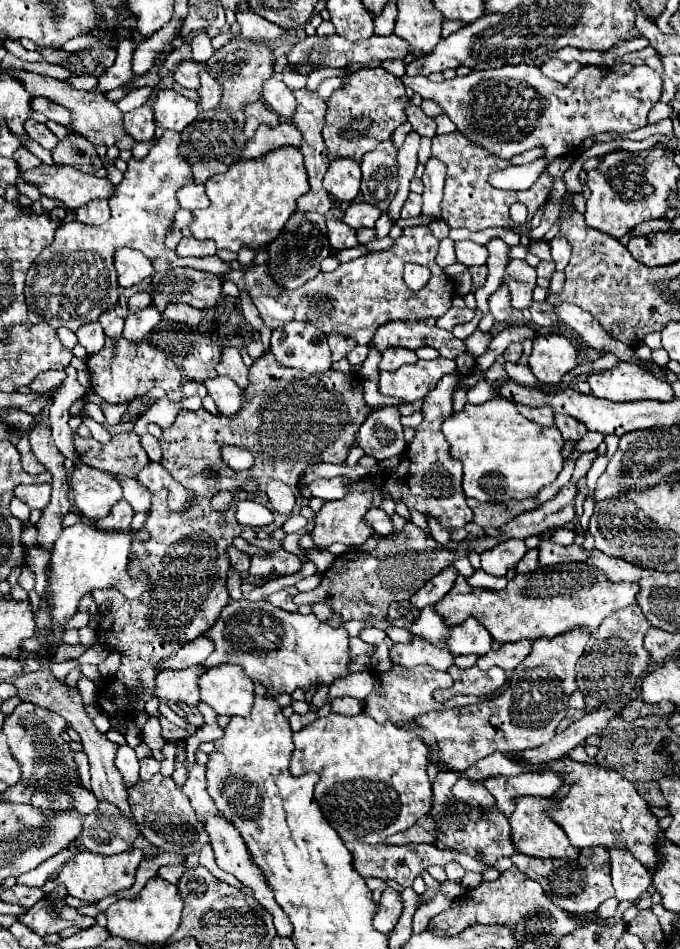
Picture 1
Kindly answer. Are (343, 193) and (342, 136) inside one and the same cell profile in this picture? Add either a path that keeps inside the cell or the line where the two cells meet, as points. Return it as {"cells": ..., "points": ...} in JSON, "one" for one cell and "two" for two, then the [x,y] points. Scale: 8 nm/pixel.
{"cells":"two","points":[[330,161],[333,161],[333,159],[339,159],[339,157],[350,157],[353,158],[355,161],[360,162]]}

